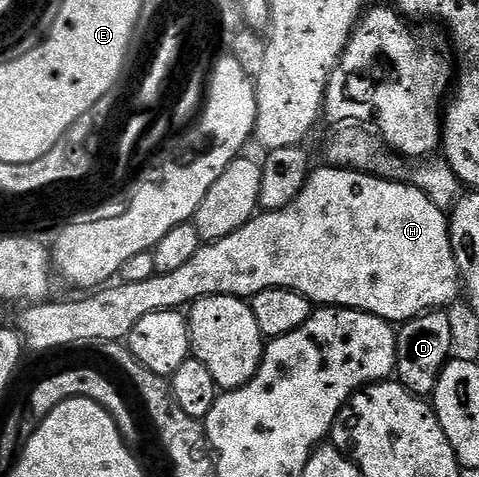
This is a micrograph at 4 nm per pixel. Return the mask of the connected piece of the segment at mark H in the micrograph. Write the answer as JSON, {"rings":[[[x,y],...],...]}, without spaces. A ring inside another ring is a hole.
{"rings":[[[327,165],[320,167],[309,174],[304,182],[304,187],[286,205],[281,211],[264,211],[253,215],[252,220],[242,229],[234,229],[230,237],[222,237],[216,243],[204,243],[198,253],[194,253],[193,259],[186,265],[180,266],[174,273],[162,273],[150,277],[147,281],[130,281],[129,283],[117,282],[115,285],[105,286],[95,293],[88,293],[85,299],[68,299],[65,303],[56,303],[57,301],[45,301],[43,303],[33,303],[25,306],[20,315],[20,327],[18,334],[22,340],[23,346],[32,351],[56,351],[59,347],[72,347],[75,343],[93,343],[99,345],[102,343],[115,343],[117,341],[127,340],[130,329],[146,317],[146,313],[158,313],[159,311],[175,311],[177,309],[187,308],[196,302],[202,295],[233,295],[239,299],[247,300],[249,297],[262,293],[266,289],[281,287],[302,293],[314,305],[323,305],[325,307],[353,307],[355,311],[369,311],[371,315],[377,315],[386,320],[386,322],[399,325],[406,322],[407,319],[413,319],[419,315],[424,315],[428,311],[437,309],[451,308],[451,303],[456,298],[461,298],[462,284],[460,281],[460,270],[454,261],[454,253],[450,245],[448,236],[448,215],[443,211],[437,211],[434,201],[426,197],[417,187],[412,187],[408,183],[401,183],[394,179],[382,179],[379,175],[365,173],[359,169],[345,169],[340,165]]]}

